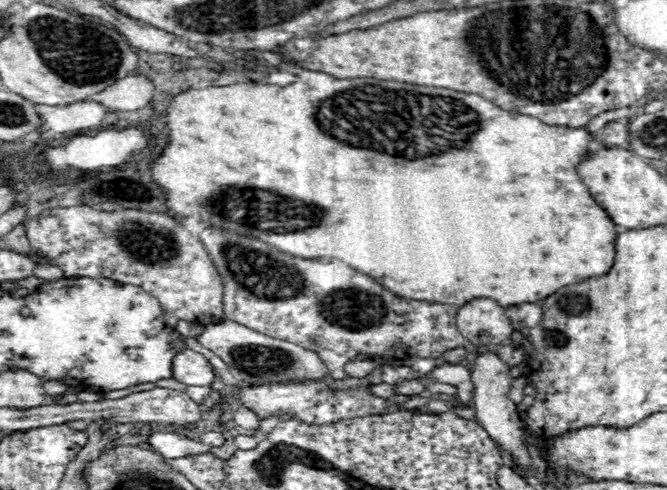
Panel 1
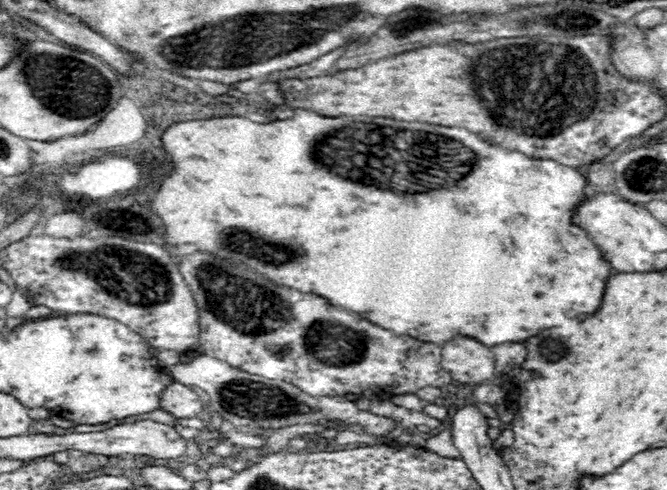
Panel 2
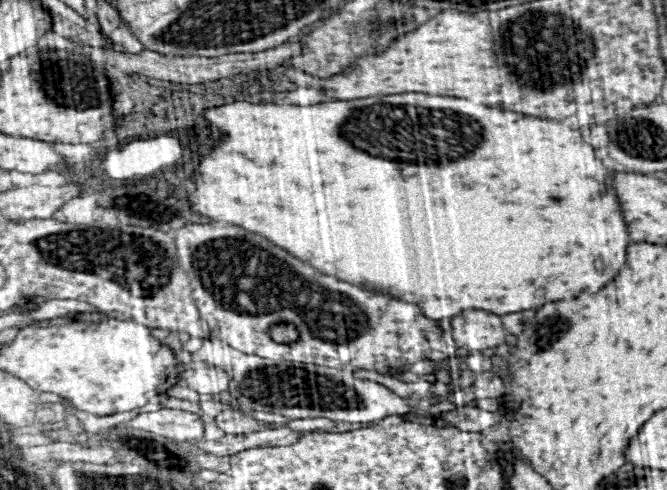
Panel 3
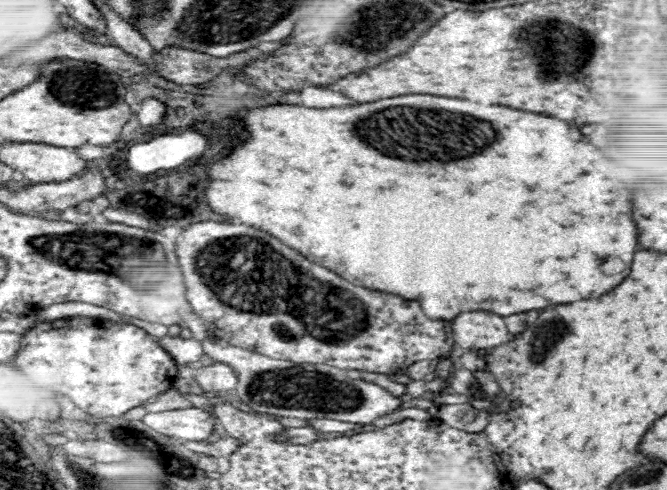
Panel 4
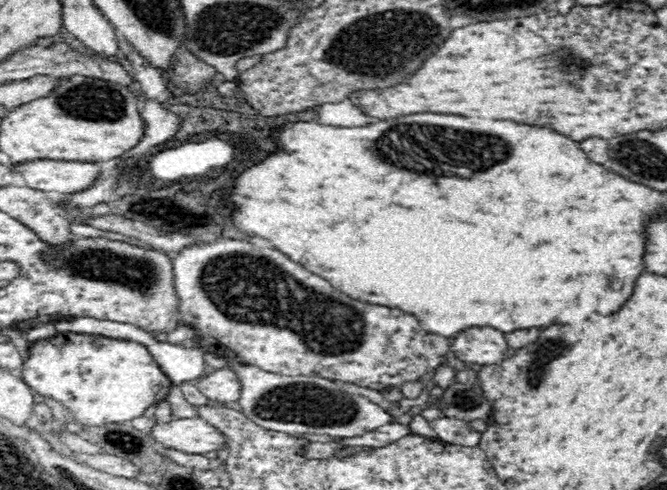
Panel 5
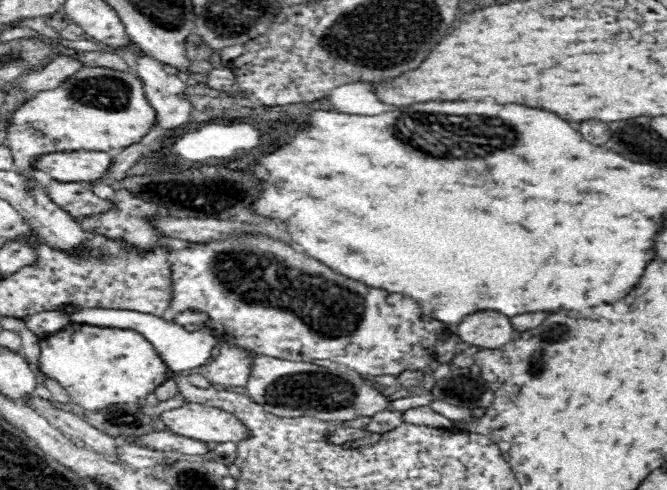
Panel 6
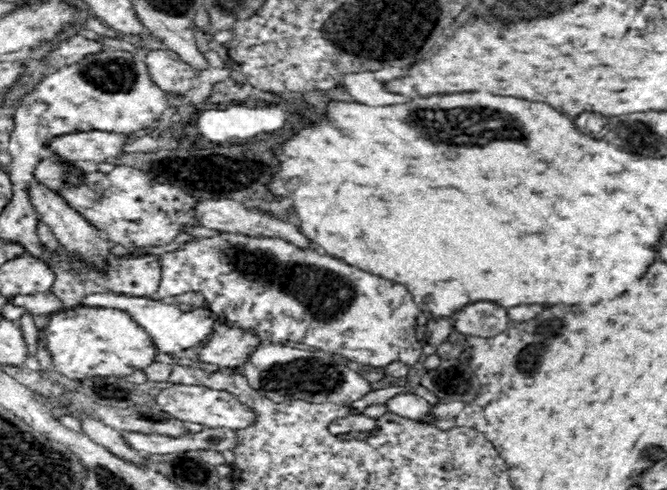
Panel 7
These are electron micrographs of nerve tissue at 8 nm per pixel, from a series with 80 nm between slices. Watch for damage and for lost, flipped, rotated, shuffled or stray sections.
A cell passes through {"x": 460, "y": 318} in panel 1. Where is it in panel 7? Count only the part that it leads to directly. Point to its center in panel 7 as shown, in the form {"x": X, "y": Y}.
{"x": 482, "y": 320}

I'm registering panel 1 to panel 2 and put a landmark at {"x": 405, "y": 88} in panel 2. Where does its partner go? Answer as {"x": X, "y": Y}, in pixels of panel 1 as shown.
{"x": 419, "y": 52}

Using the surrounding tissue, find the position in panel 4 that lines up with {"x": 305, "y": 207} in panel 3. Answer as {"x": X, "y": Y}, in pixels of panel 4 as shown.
{"x": 305, "y": 207}

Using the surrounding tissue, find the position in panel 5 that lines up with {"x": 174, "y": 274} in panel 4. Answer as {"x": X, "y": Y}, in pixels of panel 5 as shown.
{"x": 172, "y": 287}

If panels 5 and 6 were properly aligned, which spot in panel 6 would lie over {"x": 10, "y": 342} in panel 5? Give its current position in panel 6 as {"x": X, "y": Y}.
{"x": 12, "y": 331}

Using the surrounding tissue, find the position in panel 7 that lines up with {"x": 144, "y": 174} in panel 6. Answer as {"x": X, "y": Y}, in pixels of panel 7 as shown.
{"x": 141, "y": 155}

